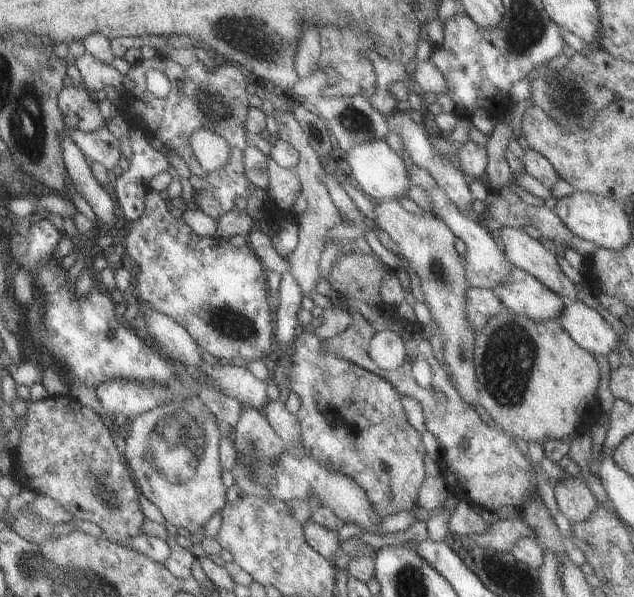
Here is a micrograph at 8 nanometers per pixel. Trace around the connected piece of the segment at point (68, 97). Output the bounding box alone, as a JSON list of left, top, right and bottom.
[57,82,105,133]

